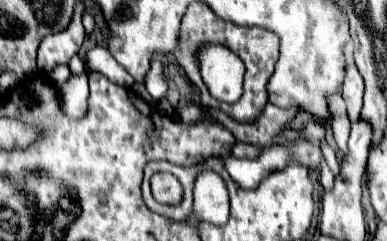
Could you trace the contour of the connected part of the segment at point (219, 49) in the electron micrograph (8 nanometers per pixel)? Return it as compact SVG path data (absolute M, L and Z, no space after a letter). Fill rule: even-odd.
M203 44L195 54L199 72L211 96L221 102L237 102L243 93L245 65L223 44Z

